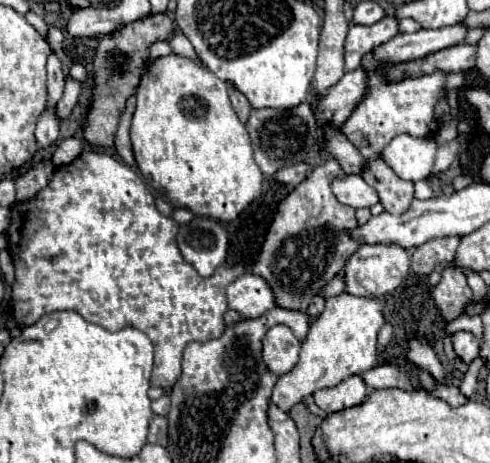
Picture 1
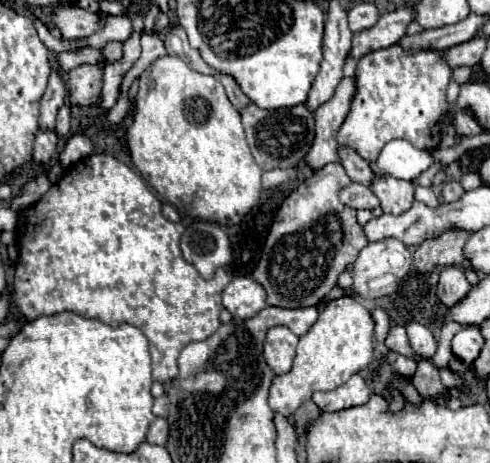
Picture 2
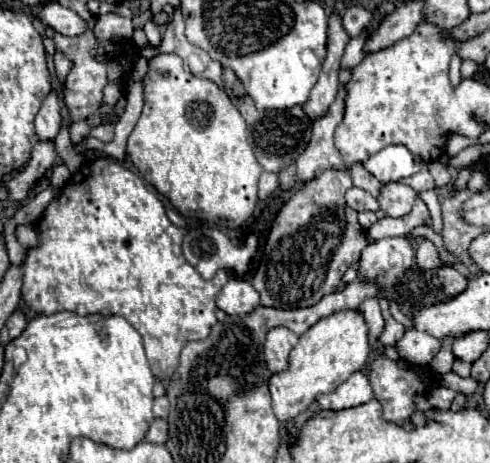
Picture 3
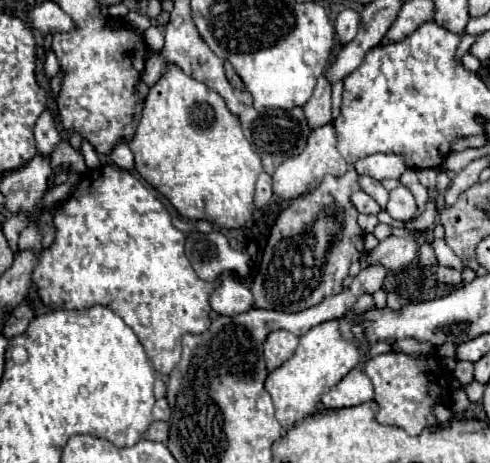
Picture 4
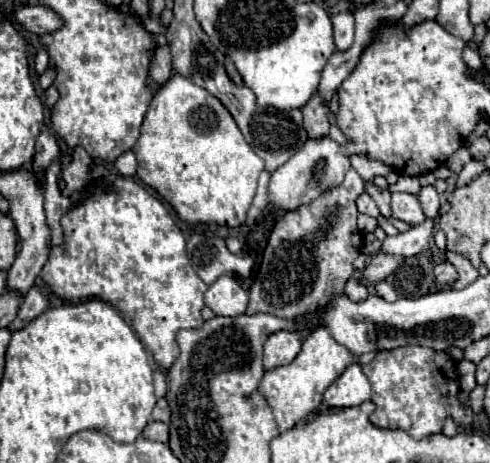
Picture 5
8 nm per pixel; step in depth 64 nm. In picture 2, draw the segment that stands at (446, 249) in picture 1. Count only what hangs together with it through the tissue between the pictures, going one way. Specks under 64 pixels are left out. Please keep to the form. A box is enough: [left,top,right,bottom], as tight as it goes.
[414,228,472,272]

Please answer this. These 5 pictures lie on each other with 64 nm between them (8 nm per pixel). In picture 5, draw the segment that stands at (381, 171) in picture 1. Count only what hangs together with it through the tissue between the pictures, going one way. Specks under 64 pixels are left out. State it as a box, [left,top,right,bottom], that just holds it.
[392,192,426,226]

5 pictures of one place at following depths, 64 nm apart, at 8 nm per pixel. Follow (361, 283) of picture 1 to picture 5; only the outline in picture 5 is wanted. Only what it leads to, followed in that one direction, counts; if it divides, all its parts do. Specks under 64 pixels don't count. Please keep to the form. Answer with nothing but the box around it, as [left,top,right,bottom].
[382,218,434,258]

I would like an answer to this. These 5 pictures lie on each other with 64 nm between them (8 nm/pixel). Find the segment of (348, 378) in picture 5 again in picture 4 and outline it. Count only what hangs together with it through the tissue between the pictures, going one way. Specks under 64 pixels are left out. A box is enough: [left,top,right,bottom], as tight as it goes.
[322,368,374,408]

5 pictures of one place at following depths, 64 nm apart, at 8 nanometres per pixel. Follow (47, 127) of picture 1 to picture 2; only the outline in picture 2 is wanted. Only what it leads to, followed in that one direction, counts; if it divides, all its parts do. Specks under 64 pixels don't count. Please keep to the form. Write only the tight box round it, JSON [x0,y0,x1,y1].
[32,130,58,164]

